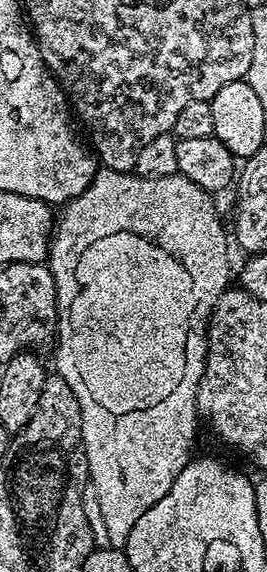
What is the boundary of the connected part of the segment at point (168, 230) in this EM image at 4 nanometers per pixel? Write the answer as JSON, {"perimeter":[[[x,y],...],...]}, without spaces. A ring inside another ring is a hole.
{"perimeter":[[[107,169],[97,170],[94,178],[90,181],[90,185],[78,197],[68,200],[63,204],[61,213],[54,223],[54,230],[48,248],[48,258],[46,266],[52,270],[54,277],[54,285],[56,286],[56,333],[55,338],[58,342],[56,347],[56,367],[55,370],[63,376],[66,385],[70,385],[70,389],[74,389],[74,397],[78,397],[78,405],[82,413],[82,437],[84,438],[84,452],[86,453],[86,461],[88,462],[88,478],[90,480],[90,491],[101,506],[103,524],[106,528],[106,537],[108,546],[117,549],[127,548],[128,538],[130,537],[130,529],[134,529],[138,517],[142,517],[142,513],[146,513],[146,509],[150,509],[150,505],[158,505],[158,501],[162,501],[162,497],[166,497],[166,493],[170,493],[170,485],[174,485],[174,477],[178,477],[178,473],[182,473],[184,466],[188,464],[190,456],[193,454],[192,442],[196,439],[196,423],[198,424],[198,412],[196,410],[196,394],[198,393],[198,385],[202,381],[202,373],[204,372],[204,362],[208,356],[208,318],[212,315],[214,305],[218,301],[218,297],[222,297],[224,291],[229,290],[228,283],[228,243],[230,247],[230,235],[224,232],[224,223],[220,220],[220,215],[216,212],[216,203],[209,192],[203,191],[198,185],[194,185],[194,181],[190,181],[184,175],[179,173],[168,177],[142,177],[135,173],[126,171],[109,171]]]}

